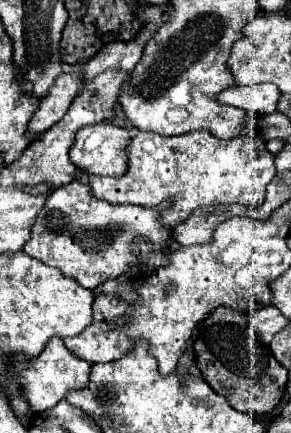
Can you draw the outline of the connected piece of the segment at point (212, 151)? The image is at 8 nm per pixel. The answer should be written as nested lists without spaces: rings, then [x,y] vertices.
[[[193,131],[189,135],[179,135],[179,137],[163,137],[163,135],[157,135],[157,133],[139,133],[131,139],[131,147],[129,147],[129,171],[127,175],[123,177],[97,177],[97,175],[89,175],[85,171],[77,171],[77,177],[81,177],[85,183],[91,185],[91,193],[97,195],[99,199],[103,201],[109,201],[113,205],[117,203],[129,203],[129,205],[143,205],[143,207],[157,207],[161,205],[161,201],[167,201],[167,199],[175,199],[175,203],[163,211],[163,217],[161,217],[161,223],[167,227],[167,229],[173,229],[177,223],[185,221],[195,209],[199,207],[207,207],[207,205],[217,205],[217,203],[223,203],[223,205],[233,205],[233,203],[239,203],[239,205],[247,205],[247,207],[257,207],[257,203],[261,203],[261,199],[265,199],[265,187],[269,185],[269,181],[275,177],[275,165],[273,165],[273,155],[261,145],[257,147],[257,143],[251,139],[251,137],[233,137],[233,139],[217,139],[213,137],[211,133],[207,131]]]

